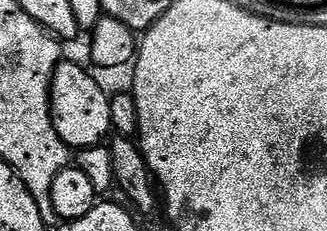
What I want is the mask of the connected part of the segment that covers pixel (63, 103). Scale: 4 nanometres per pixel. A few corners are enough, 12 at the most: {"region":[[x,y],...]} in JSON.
{"region":[[61,60],[52,126],[70,149],[109,138],[111,96],[82,66]]}

